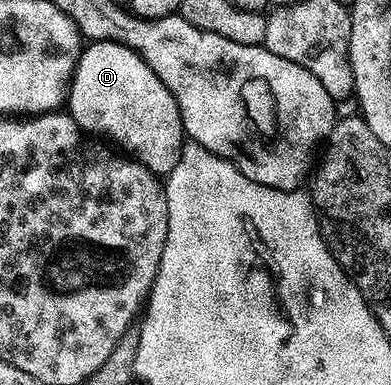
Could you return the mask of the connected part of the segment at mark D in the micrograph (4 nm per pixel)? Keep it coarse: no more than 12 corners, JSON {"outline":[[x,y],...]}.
{"outline":[[118,41],[81,50],[70,118],[169,175],[176,99]]}

